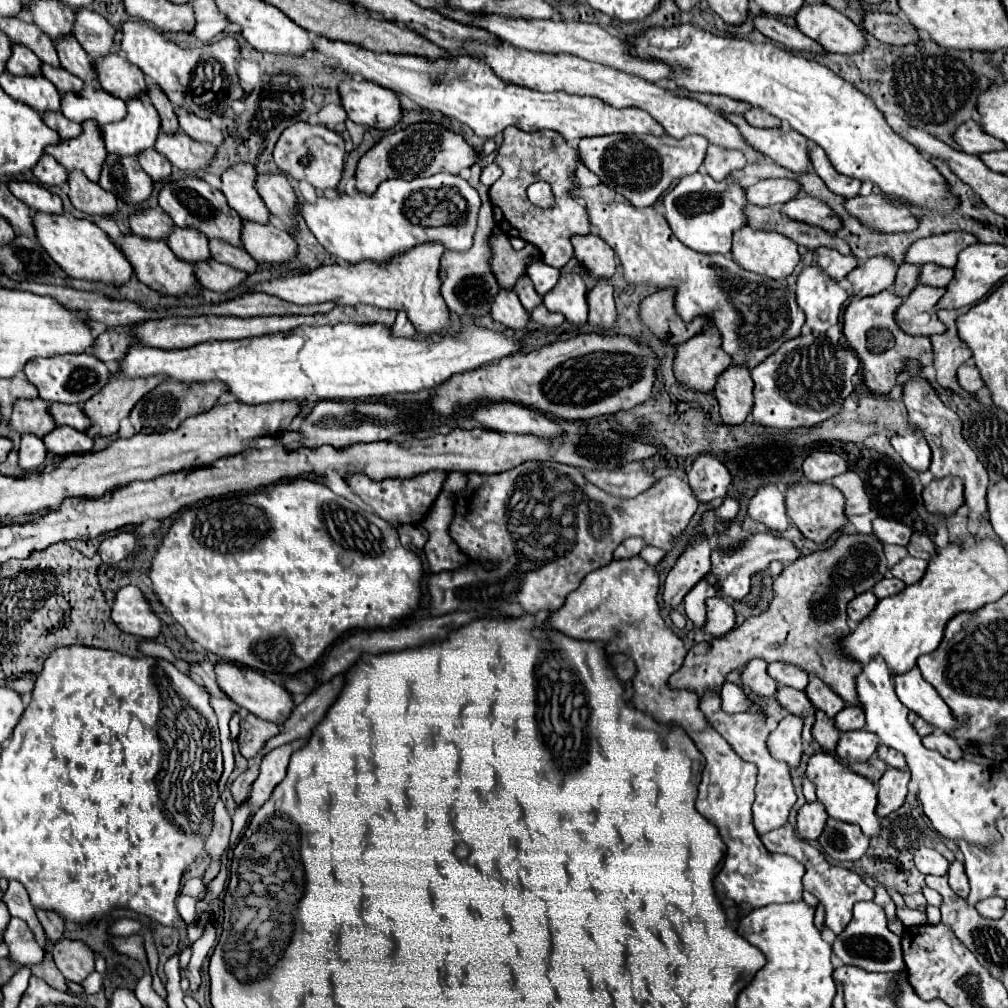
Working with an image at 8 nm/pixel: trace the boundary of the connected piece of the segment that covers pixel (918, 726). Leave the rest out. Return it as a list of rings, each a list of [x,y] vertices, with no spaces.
[[[909,712],[909,722],[913,724],[913,728],[917,730],[917,734],[923,738],[923,736],[927,736],[927,734],[931,734],[935,728],[931,726],[931,724],[927,724],[927,722],[923,722],[915,712]]]

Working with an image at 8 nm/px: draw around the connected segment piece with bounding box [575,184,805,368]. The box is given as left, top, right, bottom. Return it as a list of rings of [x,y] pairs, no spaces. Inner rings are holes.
[[[605,184],[593,186],[593,188],[575,188],[575,194],[587,202],[589,218],[595,228],[599,228],[599,236],[607,240],[607,244],[615,250],[617,258],[621,260],[625,280],[627,282],[647,282],[657,284],[661,288],[677,288],[675,296],[675,308],[679,310],[679,316],[685,322],[691,322],[695,316],[709,316],[711,324],[721,332],[723,336],[723,350],[733,358],[735,364],[747,364],[749,368],[755,368],[761,360],[765,360],[769,354],[773,354],[783,342],[795,338],[801,334],[801,328],[805,324],[805,316],[795,304],[795,292],[781,280],[771,280],[767,276],[759,276],[753,272],[743,270],[737,262],[725,258],[723,254],[701,254],[691,248],[687,248],[669,228],[665,216],[655,212],[653,208],[635,208],[625,196],[617,194]]]

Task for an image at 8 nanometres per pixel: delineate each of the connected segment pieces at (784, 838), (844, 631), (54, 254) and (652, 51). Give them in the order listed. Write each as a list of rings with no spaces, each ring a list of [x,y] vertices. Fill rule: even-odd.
[[[789,822],[783,824],[783,828],[775,828],[775,830],[767,832],[767,834],[763,834],[761,840],[763,840],[763,844],[765,844],[765,848],[769,852],[789,854],[789,856],[797,858],[805,866],[803,890],[811,892],[819,902],[823,902],[823,906],[825,906],[825,924],[835,934],[843,932],[847,928],[847,924],[851,922],[853,904],[855,902],[859,902],[859,900],[873,900],[875,892],[853,870],[847,870],[847,868],[841,868],[841,866],[831,866],[825,860],[825,856],[815,846],[811,846],[807,840],[801,840],[799,836],[795,836],[795,830],[793,830],[793,826]]]
[[[847,534],[847,536],[839,536],[835,546],[827,548],[827,550],[819,550],[813,552],[809,556],[799,558],[797,562],[789,564],[779,578],[773,584],[773,590],[777,592],[769,610],[763,616],[757,618],[747,618],[739,628],[731,630],[729,634],[713,640],[713,642],[699,642],[695,644],[687,656],[683,666],[669,678],[669,686],[671,688],[685,688],[695,692],[697,696],[703,696],[705,690],[715,690],[719,692],[727,674],[743,664],[747,664],[753,658],[761,658],[765,662],[787,662],[787,664],[795,664],[803,670],[807,670],[813,676],[819,676],[827,686],[831,686],[847,704],[857,704],[857,692],[855,692],[855,676],[861,670],[861,664],[857,660],[847,660],[847,656],[843,656],[843,650],[839,648],[839,640],[845,638],[851,628],[847,626],[847,604],[849,600],[853,600],[855,596],[859,596],[861,592],[867,592],[875,586],[875,582],[879,582],[881,578],[887,576],[887,558],[883,554],[883,544],[877,536],[873,534]]]
[[[35,212],[33,226],[39,244],[69,276],[81,280],[101,280],[111,284],[123,284],[131,278],[133,268],[123,256],[123,252],[119,252],[119,248],[111,242],[111,238],[93,222],[71,218],[67,214],[51,216],[47,212]]]
[[[693,24],[671,28],[647,28],[629,40],[629,52],[643,60],[659,60],[671,66],[671,84],[689,92],[723,94],[733,100],[759,106],[819,144],[833,168],[857,180],[873,180],[885,194],[901,196],[925,210],[951,212],[959,204],[949,192],[937,168],[913,144],[895,134],[875,102],[843,80],[827,66],[787,52],[773,42],[747,42],[733,36],[717,36]]]

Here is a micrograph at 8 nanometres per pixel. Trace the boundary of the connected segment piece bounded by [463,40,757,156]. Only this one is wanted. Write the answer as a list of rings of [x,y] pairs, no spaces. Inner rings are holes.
[[[467,40],[467,44],[463,44],[463,52],[491,64],[493,72],[501,80],[507,80],[507,84],[521,84],[523,88],[535,88],[537,92],[563,90],[567,94],[593,96],[613,108],[627,108],[627,106],[641,108],[641,110],[649,112],[665,128],[665,132],[673,138],[683,138],[687,134],[699,134],[699,136],[705,136],[715,146],[735,148],[747,156],[757,154],[743,140],[743,136],[735,124],[721,118],[717,112],[713,112],[699,100],[695,102],[693,98],[679,96],[679,94],[675,94],[655,82],[643,80],[639,76],[625,74],[615,68],[609,68],[609,66],[603,66],[597,62],[589,62],[583,58],[575,58],[571,54],[535,52],[535,50],[515,48],[509,44],[485,44],[485,42],[477,42],[477,40]]]

